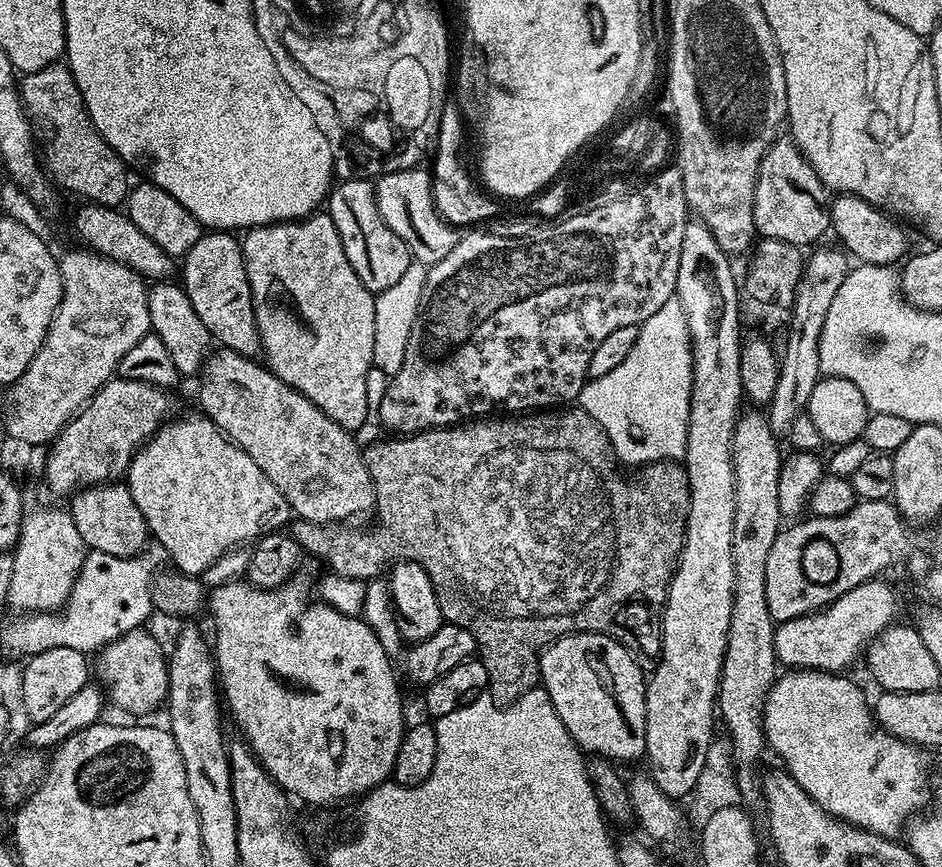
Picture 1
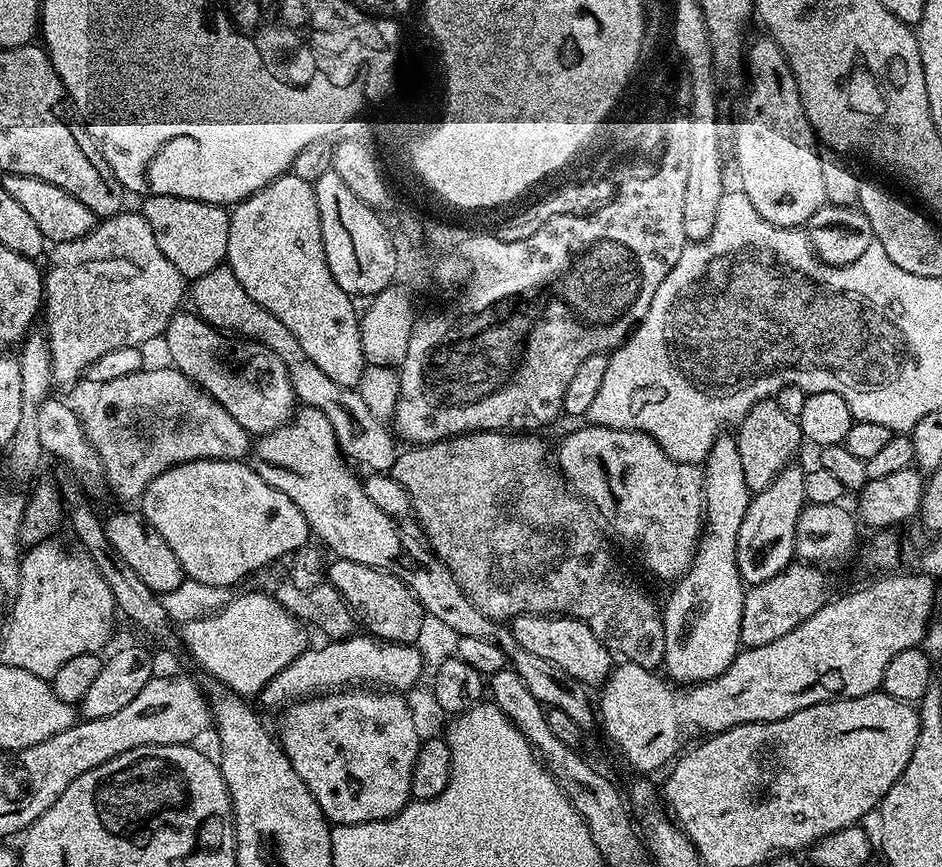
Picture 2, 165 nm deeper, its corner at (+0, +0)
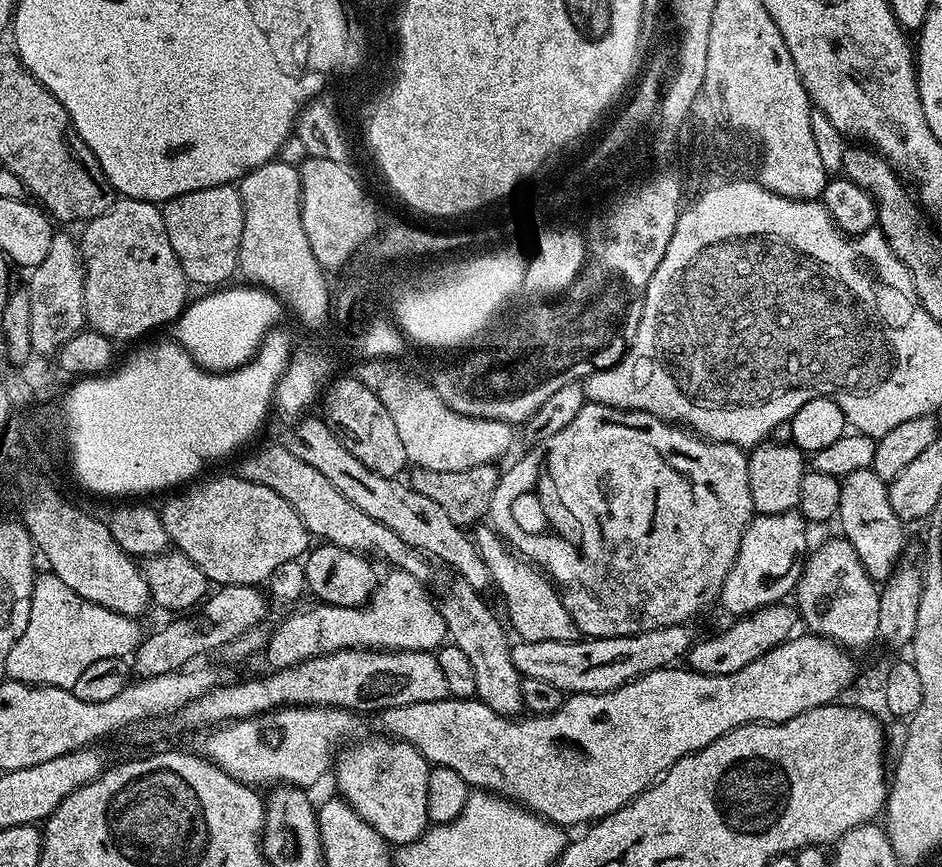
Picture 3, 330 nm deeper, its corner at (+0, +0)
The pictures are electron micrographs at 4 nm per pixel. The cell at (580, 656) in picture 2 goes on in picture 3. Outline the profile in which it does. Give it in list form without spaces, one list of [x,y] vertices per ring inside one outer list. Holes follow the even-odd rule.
[[[477,523],[474,539],[478,554],[482,554],[482,562],[486,562],[486,570],[490,570],[492,584],[500,587],[500,592],[504,595],[508,620],[519,639],[526,642],[577,639],[576,623],[574,618],[570,618],[570,610],[566,610],[559,591],[553,587],[549,577],[541,569],[510,550],[508,541],[499,536],[491,523]]]

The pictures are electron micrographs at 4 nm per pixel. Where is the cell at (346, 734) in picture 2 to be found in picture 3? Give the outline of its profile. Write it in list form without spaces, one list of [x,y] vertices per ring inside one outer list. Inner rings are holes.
[[[375,735],[357,739],[337,755],[334,761],[336,792],[389,845],[409,844],[417,840],[430,824],[426,814],[426,782],[430,765],[428,759],[405,740]]]

